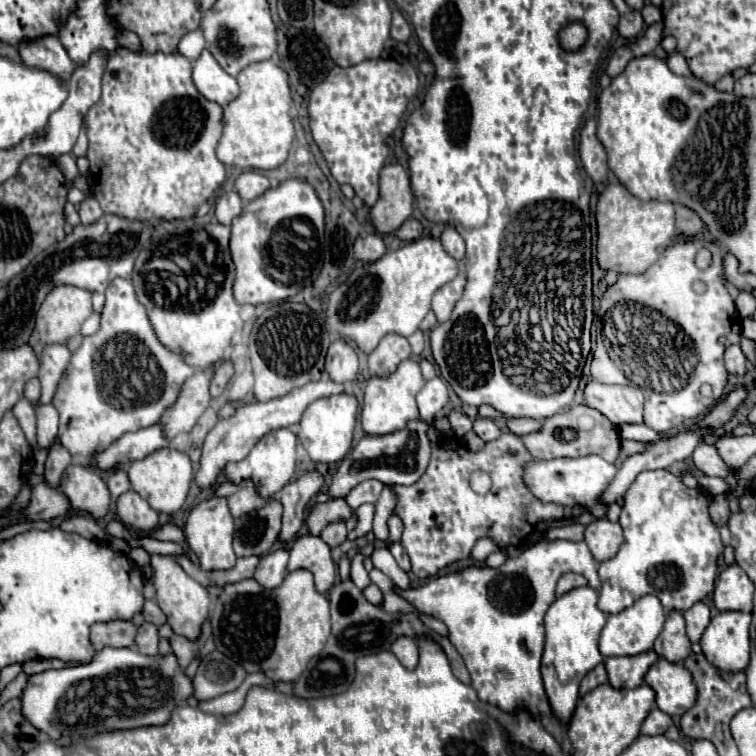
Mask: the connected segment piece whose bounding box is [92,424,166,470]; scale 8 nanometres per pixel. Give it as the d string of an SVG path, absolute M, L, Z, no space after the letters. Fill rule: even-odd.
M154 424L150 428L124 434L122 438L112 442L112 446L108 446L108 450L100 450L100 454L94 454L92 462L100 470L112 470L126 462L140 460L164 446L166 446L166 438L162 436L160 424Z

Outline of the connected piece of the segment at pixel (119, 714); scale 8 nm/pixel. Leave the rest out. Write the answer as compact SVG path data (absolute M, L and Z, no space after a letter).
M108 648L96 652L96 656L84 666L46 670L30 676L20 698L24 718L34 728L48 734L50 740L60 740L62 736L92 738L102 732L164 724L170 718L170 712L188 696L192 696L192 682L184 676L184 670L178 668L178 662L172 654L162 658L162 656L144 656L132 648Z

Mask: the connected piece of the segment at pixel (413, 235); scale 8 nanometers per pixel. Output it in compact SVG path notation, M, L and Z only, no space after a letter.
M410 218L410 220L406 220L406 222L404 222L404 224L398 228L396 236L398 236L400 240L404 240L404 242L412 242L412 240L418 240L418 238L422 236L422 224L420 224L418 220Z

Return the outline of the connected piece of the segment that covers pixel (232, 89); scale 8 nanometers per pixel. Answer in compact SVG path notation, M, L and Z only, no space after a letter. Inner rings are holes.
M202 50L200 58L194 62L192 80L204 98L220 106L226 106L238 96L236 78L226 74L208 50Z

